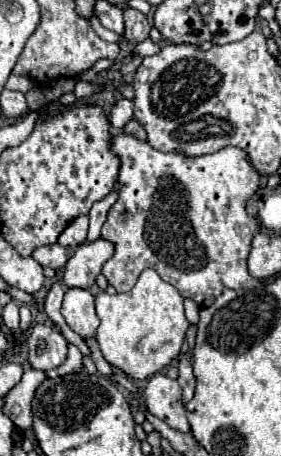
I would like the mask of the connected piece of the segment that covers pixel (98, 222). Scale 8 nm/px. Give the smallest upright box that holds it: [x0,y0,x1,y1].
[87,190,119,242]

